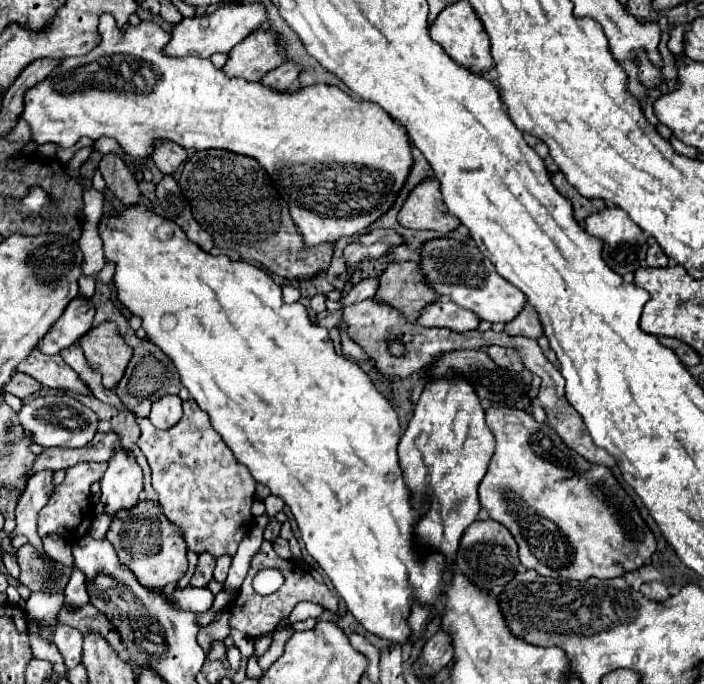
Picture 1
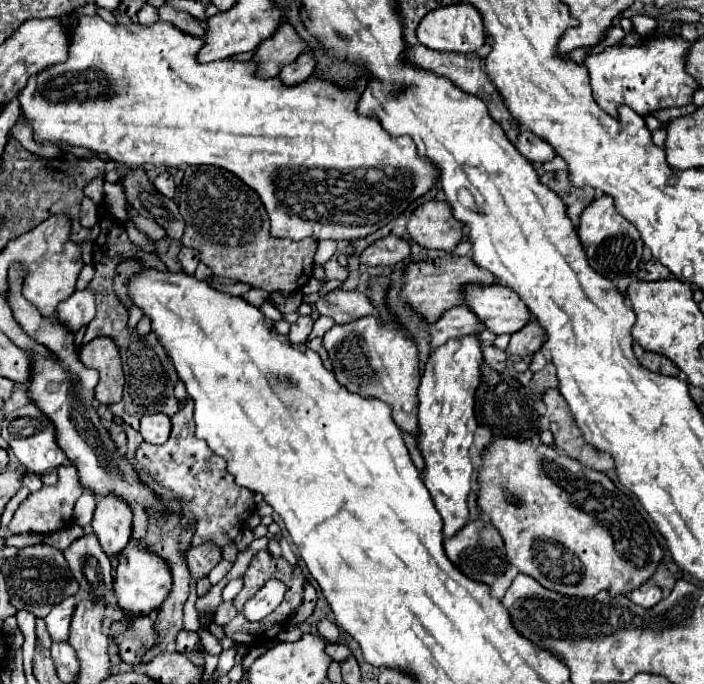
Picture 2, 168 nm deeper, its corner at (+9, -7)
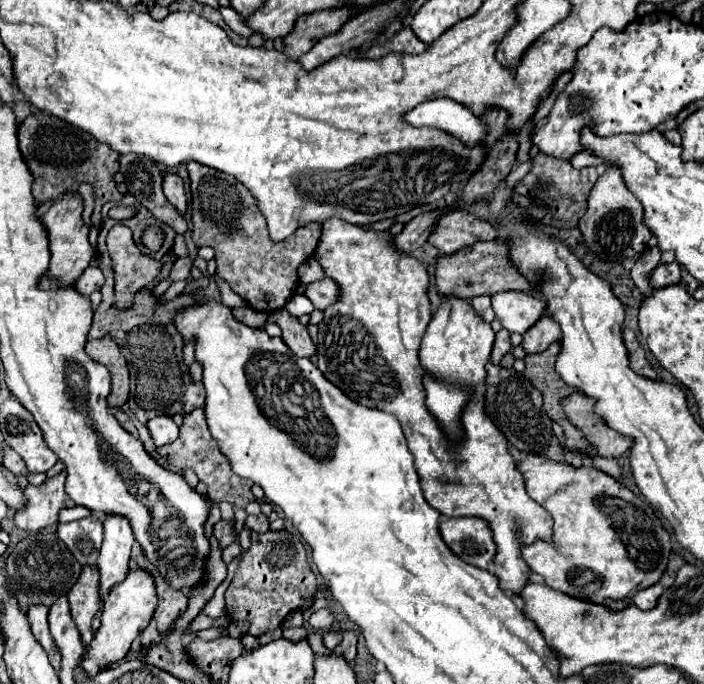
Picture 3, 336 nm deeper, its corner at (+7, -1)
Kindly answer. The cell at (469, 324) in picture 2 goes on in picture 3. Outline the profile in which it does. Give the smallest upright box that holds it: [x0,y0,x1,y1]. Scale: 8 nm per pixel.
[472,295,494,323]

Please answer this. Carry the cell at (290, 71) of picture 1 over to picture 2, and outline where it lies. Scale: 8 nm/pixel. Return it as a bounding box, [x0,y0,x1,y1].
[278,53,316,87]

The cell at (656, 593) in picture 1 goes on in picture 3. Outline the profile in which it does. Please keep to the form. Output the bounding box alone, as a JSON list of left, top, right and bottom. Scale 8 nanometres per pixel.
[632,583,664,611]

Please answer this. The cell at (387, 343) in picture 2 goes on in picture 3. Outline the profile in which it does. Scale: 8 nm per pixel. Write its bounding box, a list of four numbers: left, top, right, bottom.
[316,217,552,595]

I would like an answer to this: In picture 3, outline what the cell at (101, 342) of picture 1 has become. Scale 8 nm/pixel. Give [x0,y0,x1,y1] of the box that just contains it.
[86,337,128,407]

